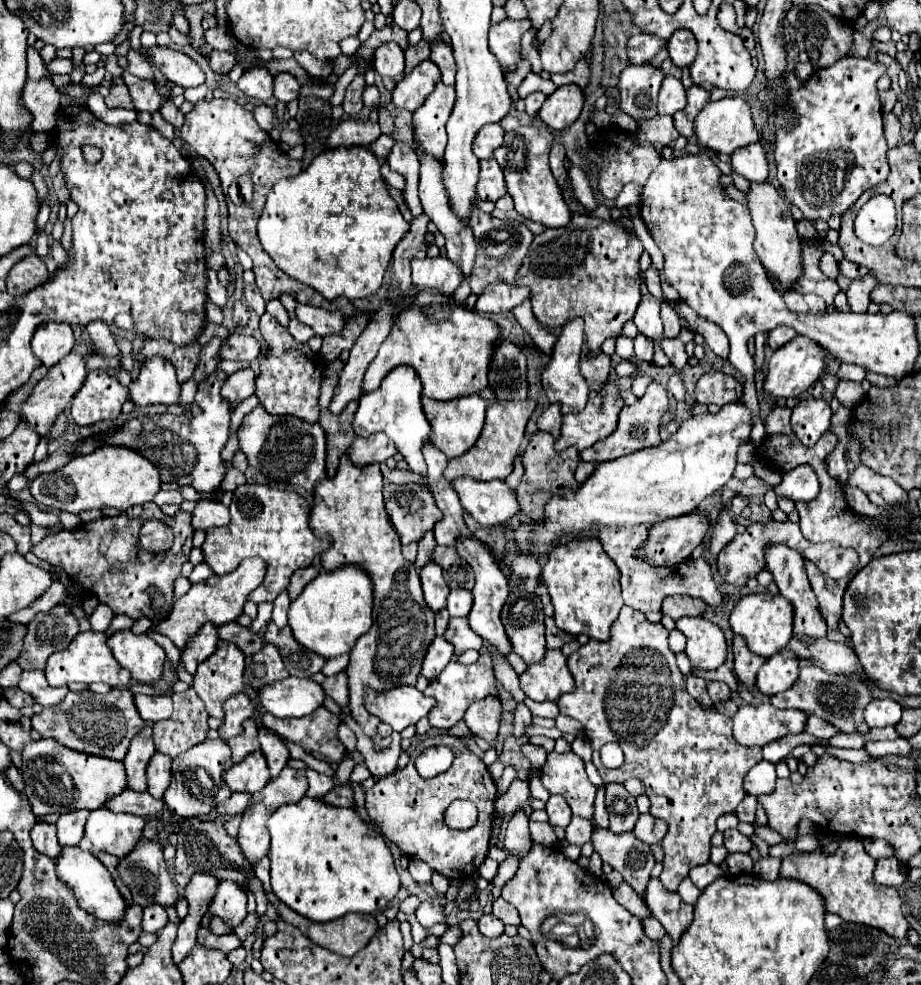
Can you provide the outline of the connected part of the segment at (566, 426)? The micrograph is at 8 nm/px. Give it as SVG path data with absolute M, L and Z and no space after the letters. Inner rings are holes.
M608 382L602 392L590 392L588 406L580 414L566 414L562 418L562 436L556 440L556 450L576 446L580 452L594 442L604 440L616 430L618 412L624 402L618 398L618 386Z

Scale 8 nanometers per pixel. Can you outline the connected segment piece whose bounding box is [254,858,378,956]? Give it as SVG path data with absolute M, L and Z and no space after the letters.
M262 858L256 866L254 866L254 874L256 874L256 878L262 882L262 886L264 886L264 892L266 892L266 896L268 896L268 900L270 900L270 904L274 906L274 910L276 910L276 914L282 918L282 920L286 920L288 924L292 924L292 926L298 926L298 930L304 934L304 936L308 936L314 944L318 944L318 946L322 946L322 948L328 948L328 950L332 950L332 952L336 952L336 954L342 954L342 956L354 956L358 950L362 950L368 942L370 942L370 938L376 934L376 930L378 930L378 924L376 924L376 918L372 916L372 914L346 914L344 918L340 918L340 920L336 920L336 922L308 922L308 918L300 918L300 914L296 914L294 910L288 910L288 906L282 906L282 902L272 894L272 888L270 888L270 860L268 858Z

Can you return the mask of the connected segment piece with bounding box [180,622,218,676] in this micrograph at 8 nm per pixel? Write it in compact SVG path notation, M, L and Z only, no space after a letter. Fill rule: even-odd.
M204 624L196 636L192 636L188 640L188 646L180 652L180 662L184 666L184 670L188 674L194 676L196 672L196 666L206 660L214 650L216 650L216 642L218 642L218 632L216 632L216 626L214 624Z

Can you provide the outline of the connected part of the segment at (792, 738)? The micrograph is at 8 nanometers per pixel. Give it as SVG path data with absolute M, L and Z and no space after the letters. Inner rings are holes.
M800 732L800 734L790 734L790 736L784 736L776 742L770 742L768 746L762 748L762 756L764 760L768 762L780 762L784 760L796 746L800 744L806 744L806 746L812 746L812 744L828 744L828 740L820 740L820 738L812 738L808 732Z

